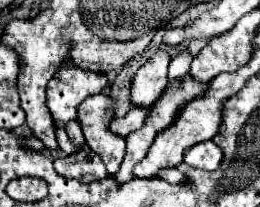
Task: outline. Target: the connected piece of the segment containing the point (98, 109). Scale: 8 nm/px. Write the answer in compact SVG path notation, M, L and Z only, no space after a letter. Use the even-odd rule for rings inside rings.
M99 92L77 106L77 122L83 130L87 146L103 160L107 174L117 172L125 156L125 138L109 128L115 118L115 104L117 98L107 92Z

